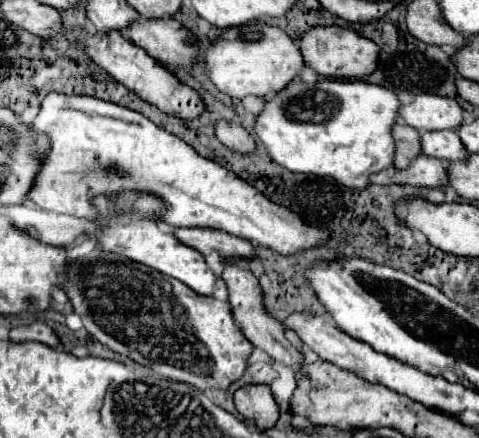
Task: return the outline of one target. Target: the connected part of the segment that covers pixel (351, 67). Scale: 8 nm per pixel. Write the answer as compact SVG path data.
M314 27L306 31L300 39L300 51L308 67L316 69L322 77L334 79L360 79L370 75L378 67L378 47L374 41L358 35L352 29L344 27Z

